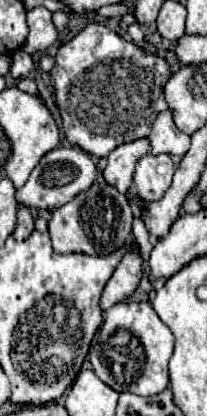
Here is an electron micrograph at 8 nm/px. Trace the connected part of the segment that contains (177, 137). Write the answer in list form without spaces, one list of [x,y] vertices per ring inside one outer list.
[[[165,110],[157,116],[157,120],[153,122],[153,130],[149,134],[149,142],[151,154],[175,154],[175,156],[187,154],[187,146],[191,144],[189,136],[175,126],[171,110]]]

